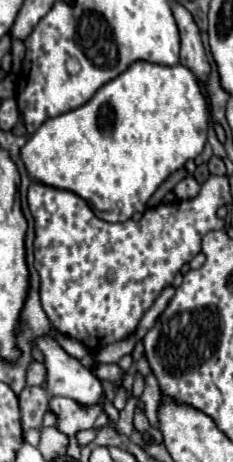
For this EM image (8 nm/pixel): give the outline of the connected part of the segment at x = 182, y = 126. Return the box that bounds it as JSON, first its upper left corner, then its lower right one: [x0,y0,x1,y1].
[20,61,208,223]

